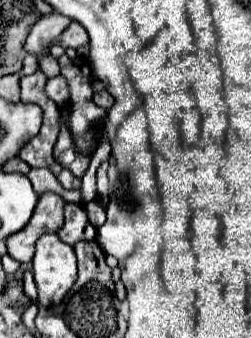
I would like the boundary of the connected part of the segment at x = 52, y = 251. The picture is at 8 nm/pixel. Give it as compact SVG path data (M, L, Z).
M55 233L37 241L33 257L33 275L37 285L39 309L59 305L77 279L77 259L71 245L65 245Z

